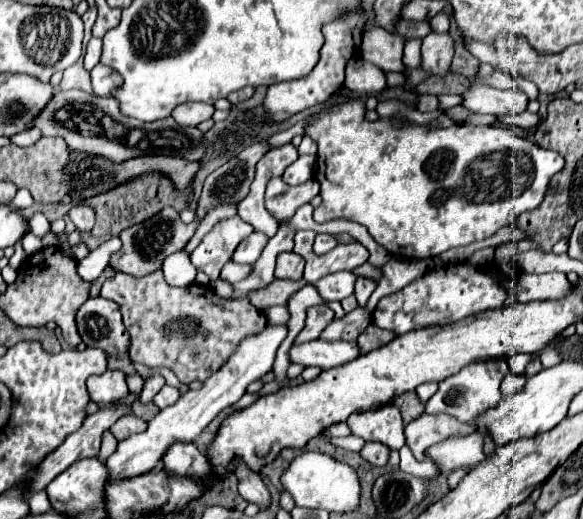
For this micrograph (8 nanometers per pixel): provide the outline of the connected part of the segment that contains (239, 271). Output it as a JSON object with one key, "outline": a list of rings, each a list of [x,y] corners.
{"outline":[[[227,262],[225,266],[223,266],[223,270],[221,270],[221,280],[225,280],[225,282],[239,282],[239,280],[243,280],[245,276],[247,276],[247,272],[251,270],[251,266],[239,266],[239,264],[233,264],[233,262]]]}

